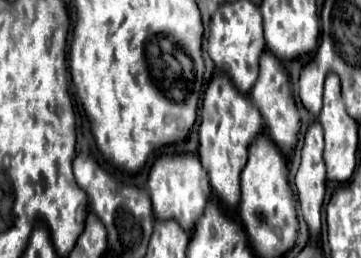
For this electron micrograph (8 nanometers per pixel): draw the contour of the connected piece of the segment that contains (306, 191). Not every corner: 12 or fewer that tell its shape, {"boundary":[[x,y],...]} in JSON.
{"boundary":[[322,125],[304,135],[294,179],[312,241],[326,195]]}

